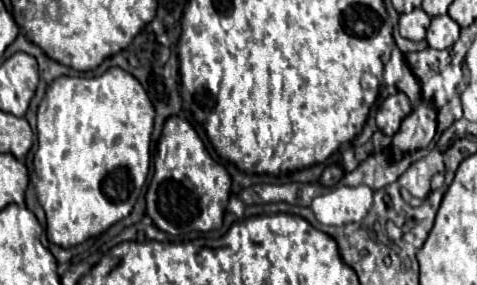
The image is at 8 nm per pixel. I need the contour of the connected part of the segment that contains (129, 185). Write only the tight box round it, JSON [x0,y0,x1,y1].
[34,68,154,248]

